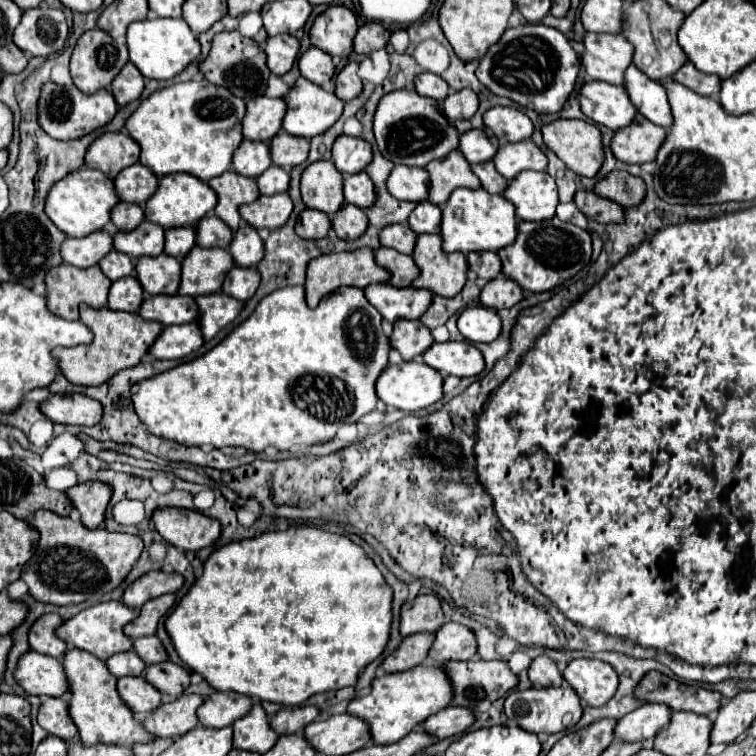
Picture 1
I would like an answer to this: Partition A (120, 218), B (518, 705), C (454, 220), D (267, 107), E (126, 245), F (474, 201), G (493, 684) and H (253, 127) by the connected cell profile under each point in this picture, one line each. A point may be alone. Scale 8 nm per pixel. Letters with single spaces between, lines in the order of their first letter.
A
B
C F
D H
E
G

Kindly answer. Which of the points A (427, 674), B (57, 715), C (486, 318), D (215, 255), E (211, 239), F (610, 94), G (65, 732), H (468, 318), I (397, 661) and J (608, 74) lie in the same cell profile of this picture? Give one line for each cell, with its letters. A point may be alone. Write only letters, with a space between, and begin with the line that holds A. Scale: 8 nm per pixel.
A
B G
C H
D
E
F
I
J

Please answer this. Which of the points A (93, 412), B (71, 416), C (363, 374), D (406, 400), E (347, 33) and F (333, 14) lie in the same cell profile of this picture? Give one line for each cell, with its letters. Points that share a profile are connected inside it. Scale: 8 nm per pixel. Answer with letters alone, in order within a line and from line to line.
A B
C
D
E F

